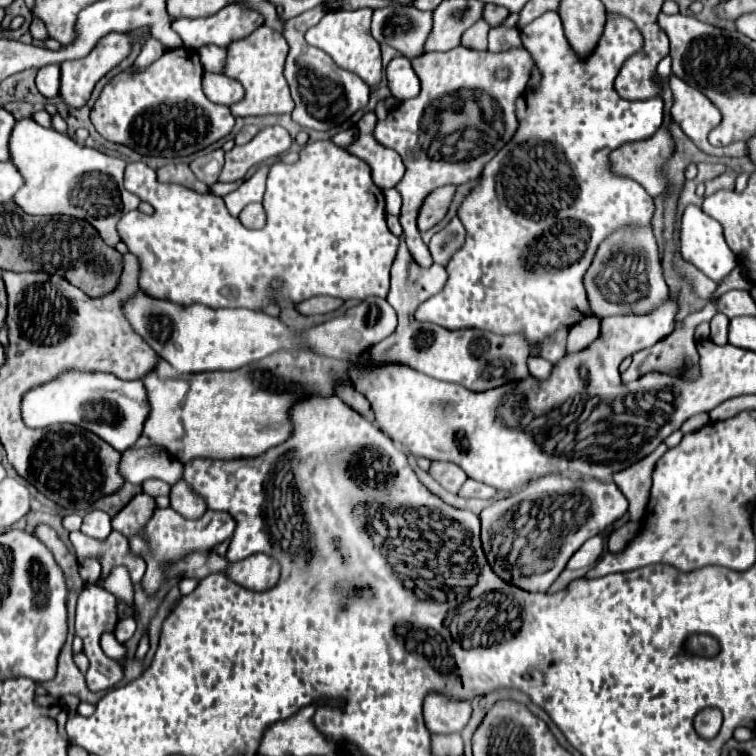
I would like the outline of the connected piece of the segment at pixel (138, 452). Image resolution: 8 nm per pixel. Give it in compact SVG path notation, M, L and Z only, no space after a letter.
M161 447L131 449L121 453L119 475L133 485L141 485L149 477L159 477L169 485L175 485L183 475L183 465L169 457L169 453Z

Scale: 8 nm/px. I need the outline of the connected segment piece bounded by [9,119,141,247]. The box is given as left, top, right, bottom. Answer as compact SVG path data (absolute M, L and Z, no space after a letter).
M21 119L15 123L11 137L9 137L9 159L17 167L17 171L21 171L21 175L25 179L23 187L13 195L13 201L25 213L29 213L29 215L71 215L71 217L85 219L87 223L91 223L97 229L99 237L109 247L115 247L115 243L119 243L115 225L121 219L121 215L137 209L141 203L133 193L129 193L123 187L123 171L127 165L123 159L109 157L97 149L79 145L71 137L57 133L55 129L45 129L39 123L35 123L33 119Z

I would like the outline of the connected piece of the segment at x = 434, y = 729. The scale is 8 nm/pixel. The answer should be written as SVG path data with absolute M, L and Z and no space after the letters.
M429 693L423 701L423 717L431 733L459 733L467 725L469 715L469 701L453 701L441 693Z

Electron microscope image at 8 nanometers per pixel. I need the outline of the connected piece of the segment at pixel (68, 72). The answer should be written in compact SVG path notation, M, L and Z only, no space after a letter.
M107 33L105 37L101 37L101 39L97 41L97 45L93 47L93 51L91 51L87 57L61 63L61 87L59 87L59 97L63 99L63 103L69 105L69 107L75 107L75 109L83 107L83 105L89 101L95 83L97 83L103 75L107 75L113 67L117 67L117 65L131 53L133 41L135 41L135 37L133 37L131 33Z

